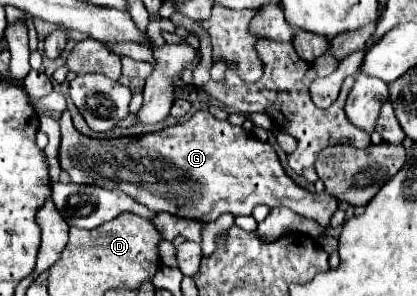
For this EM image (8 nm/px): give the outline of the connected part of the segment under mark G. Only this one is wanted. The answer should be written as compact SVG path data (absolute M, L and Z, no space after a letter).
M199 109L191 119L187 121L181 121L181 123L175 123L175 125L169 125L161 131L153 131L153 133L143 133L143 135L129 135L129 137L115 137L115 139L93 139L93 137L85 137L81 135L75 127L73 127L73 121L71 121L71 115L69 111L63 113L61 117L61 145L59 145L59 165L61 169L69 175L69 181L71 183L79 183L79 185L95 185L95 187L103 187L103 189L119 189L123 193L127 193L129 197L133 197L137 203L149 207L151 211L167 211L171 215L177 215L177 217L187 217L187 219L201 219L201 221L215 221L219 215L223 213L233 213L233 215L251 215L253 207L263 203L271 209L275 207L287 207L291 209L293 213L297 215L303 215L303 217L309 217L309 219L315 219L321 227L327 227L329 225L329 219L331 215L337 211L337 201L327 195L327 193L309 193L305 189L301 189L299 185L293 183L291 177L287 177L287 173L283 171L281 163L279 163L279 157L275 153L275 149L269 145L269 143L261 143L253 133L247 133L243 127L233 127L229 121L221 121L217 117L213 117L207 109Z

